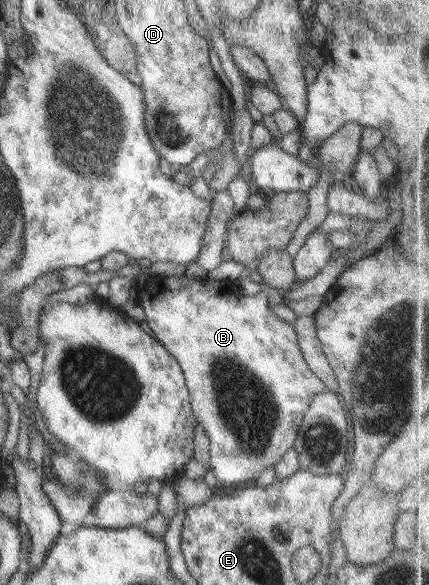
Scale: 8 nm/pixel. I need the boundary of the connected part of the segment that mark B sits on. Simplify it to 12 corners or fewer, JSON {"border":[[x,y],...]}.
{"border":[[154,275],[220,491],[294,446],[327,386],[267,293]]}

